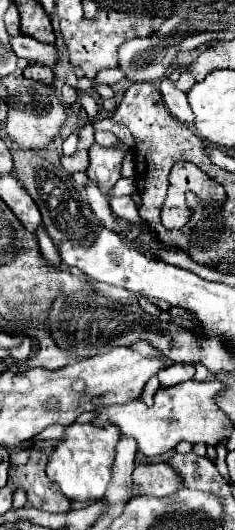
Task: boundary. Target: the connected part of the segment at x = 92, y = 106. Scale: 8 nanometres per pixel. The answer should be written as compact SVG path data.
M77 88L77 92L79 92L79 102L81 102L81 106L87 110L87 114L89 114L89 120L95 120L95 116L99 114L99 108L97 108L97 102L93 100L93 96L89 96L87 92L81 92L79 88Z

